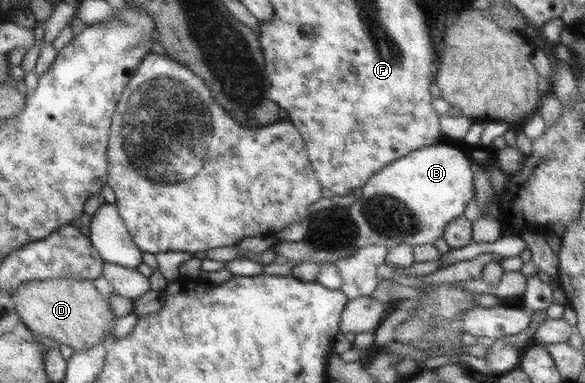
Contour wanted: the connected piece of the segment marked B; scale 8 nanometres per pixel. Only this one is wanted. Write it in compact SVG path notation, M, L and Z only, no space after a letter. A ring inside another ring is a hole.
M445 140L413 150L373 174L362 197L348 207L350 218L359 228L353 247L433 244L443 236L446 225L463 214L475 194L471 160L465 148Z

